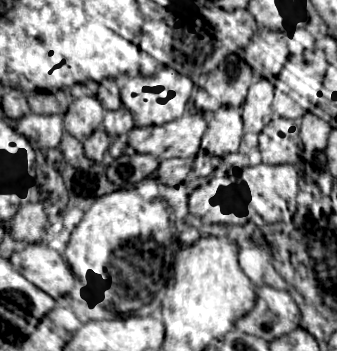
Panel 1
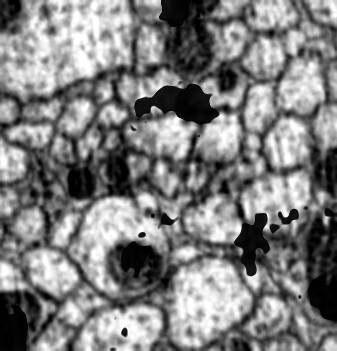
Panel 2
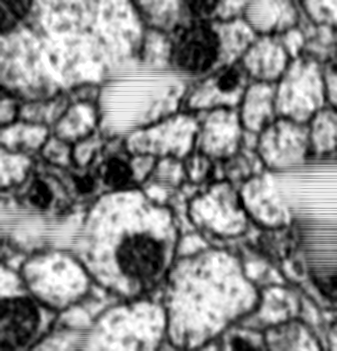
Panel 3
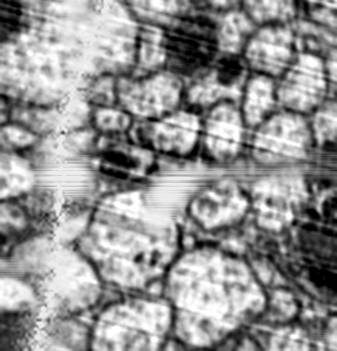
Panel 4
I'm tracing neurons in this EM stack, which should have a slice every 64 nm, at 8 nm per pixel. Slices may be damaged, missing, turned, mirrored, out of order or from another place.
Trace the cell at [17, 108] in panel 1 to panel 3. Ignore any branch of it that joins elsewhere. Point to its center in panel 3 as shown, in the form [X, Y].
[6, 110]

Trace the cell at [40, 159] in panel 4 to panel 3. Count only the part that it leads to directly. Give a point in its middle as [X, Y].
[59, 153]

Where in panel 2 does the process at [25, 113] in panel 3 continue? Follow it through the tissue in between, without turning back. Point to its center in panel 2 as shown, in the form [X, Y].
[40, 111]

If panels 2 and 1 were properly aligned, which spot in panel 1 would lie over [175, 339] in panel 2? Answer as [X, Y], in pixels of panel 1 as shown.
[175, 349]

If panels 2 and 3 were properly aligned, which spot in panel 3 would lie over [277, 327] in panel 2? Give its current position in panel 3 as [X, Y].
[283, 315]

